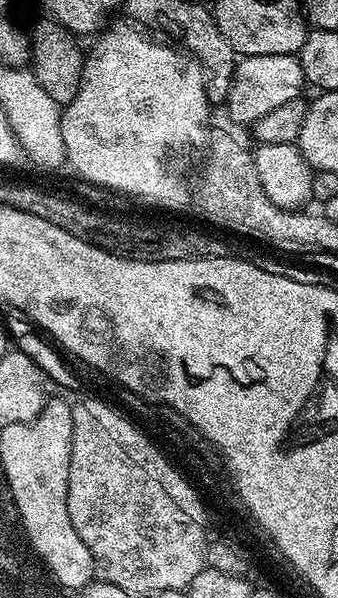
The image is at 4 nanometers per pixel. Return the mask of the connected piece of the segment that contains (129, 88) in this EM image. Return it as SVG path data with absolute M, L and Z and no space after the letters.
M116 23L112 31L105 30L95 40L92 52L87 52L78 93L63 108L60 117L64 157L69 168L72 166L96 187L133 195L148 207L180 211L187 205L188 195L190 199L190 183L188 187L187 181L172 168L168 154L176 155L190 150L195 143L205 142L204 126L208 123L210 106L206 72L191 54L175 51L164 43L152 43L150 36L143 35L148 33L128 23Z

